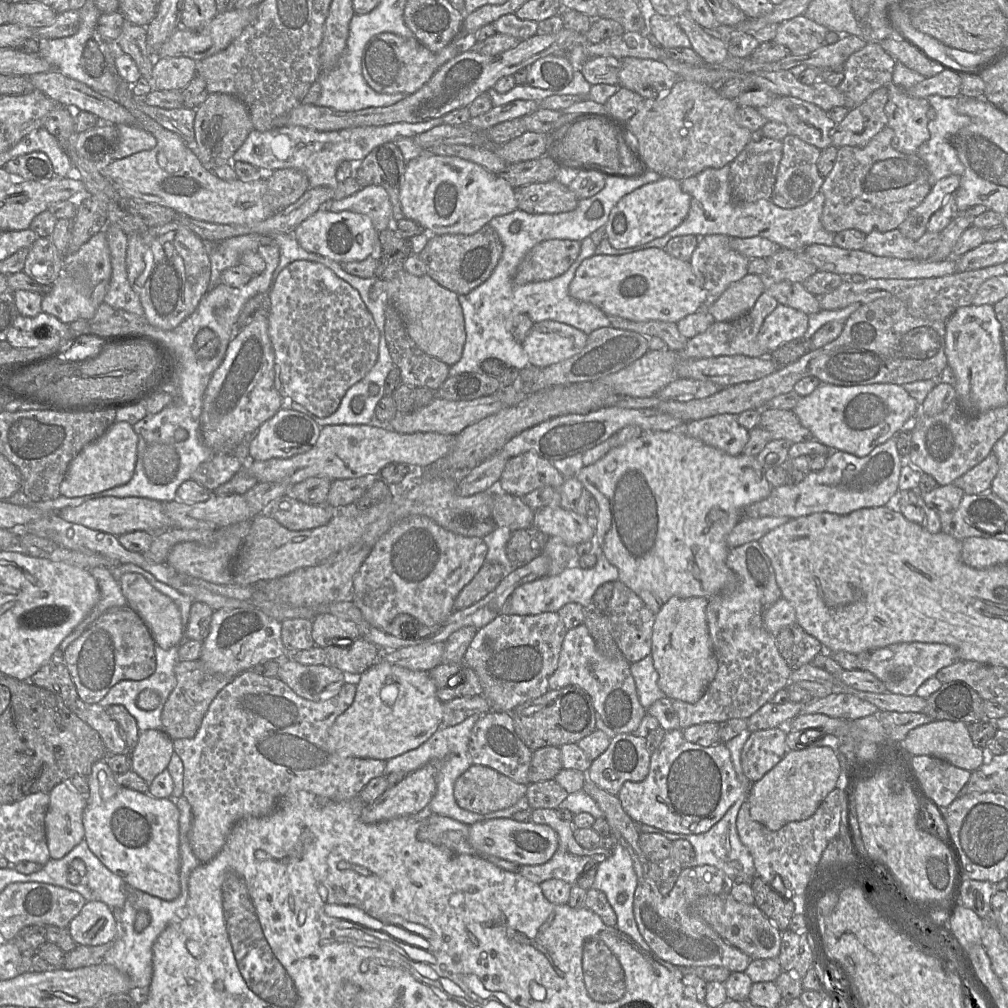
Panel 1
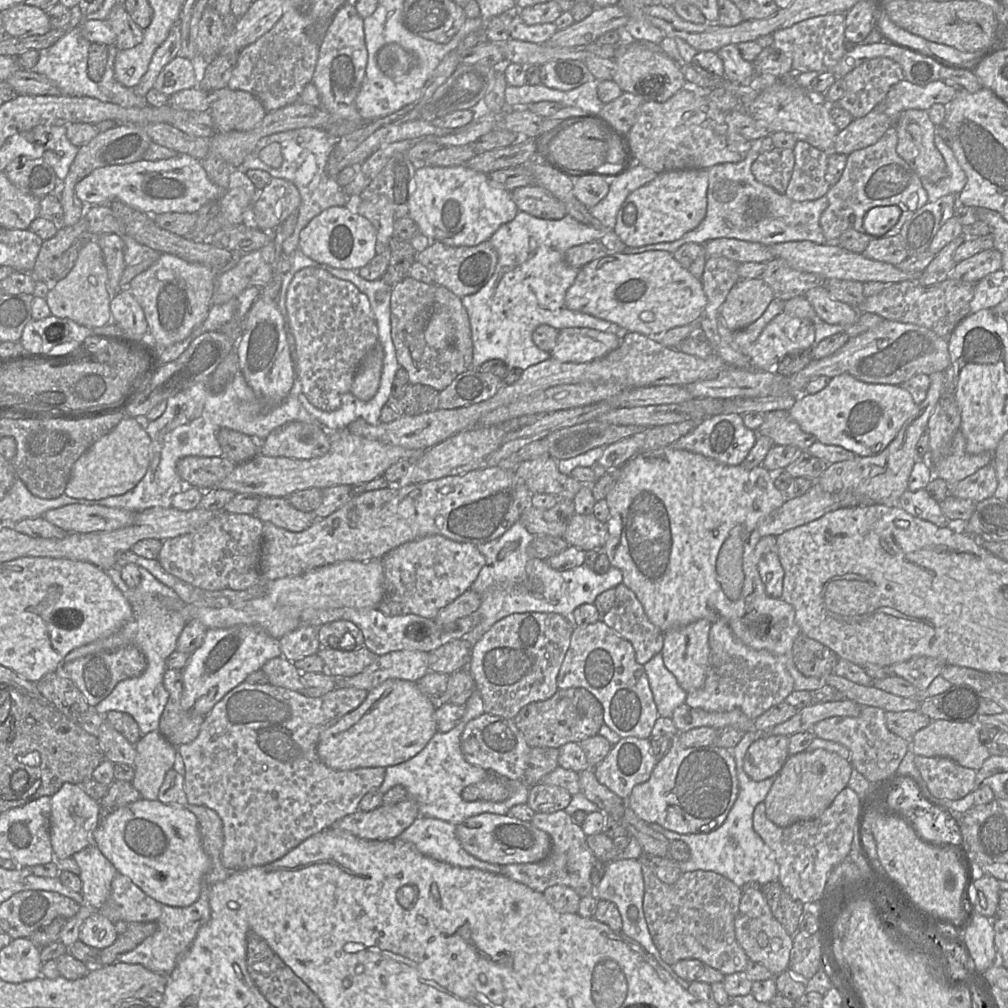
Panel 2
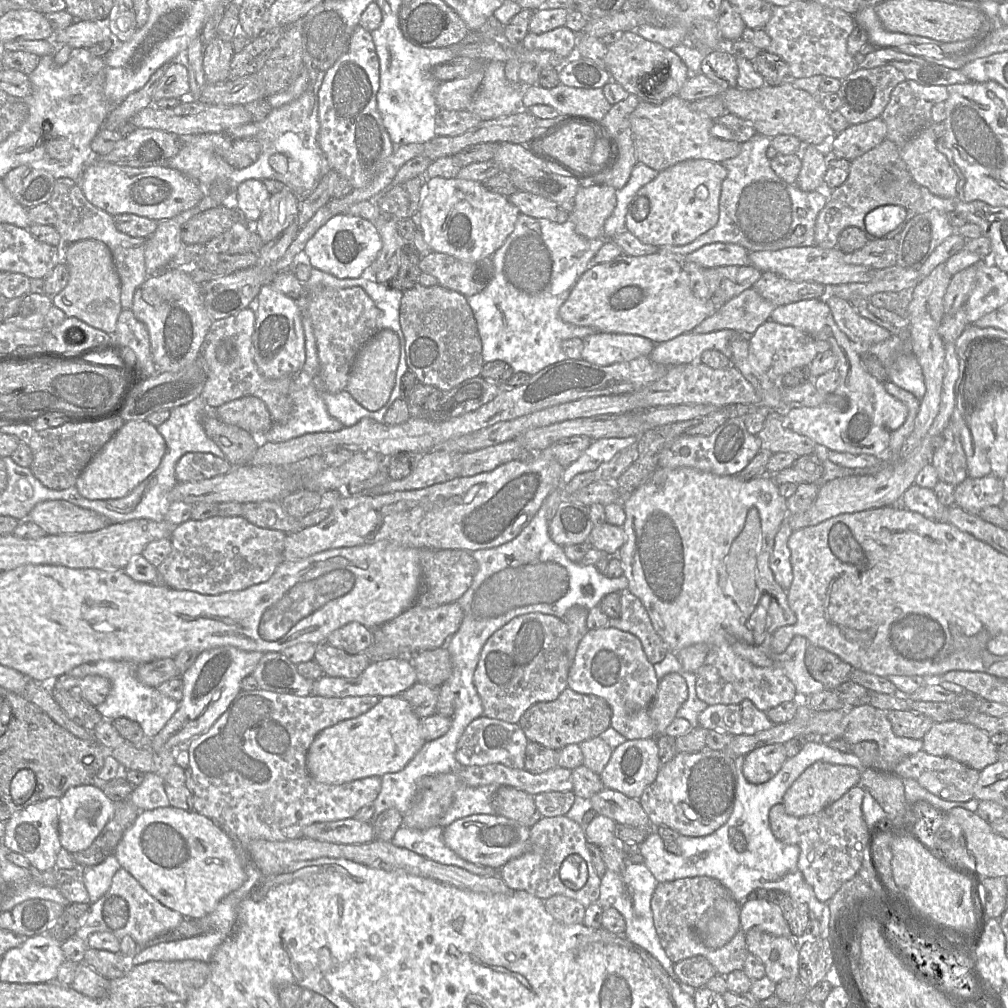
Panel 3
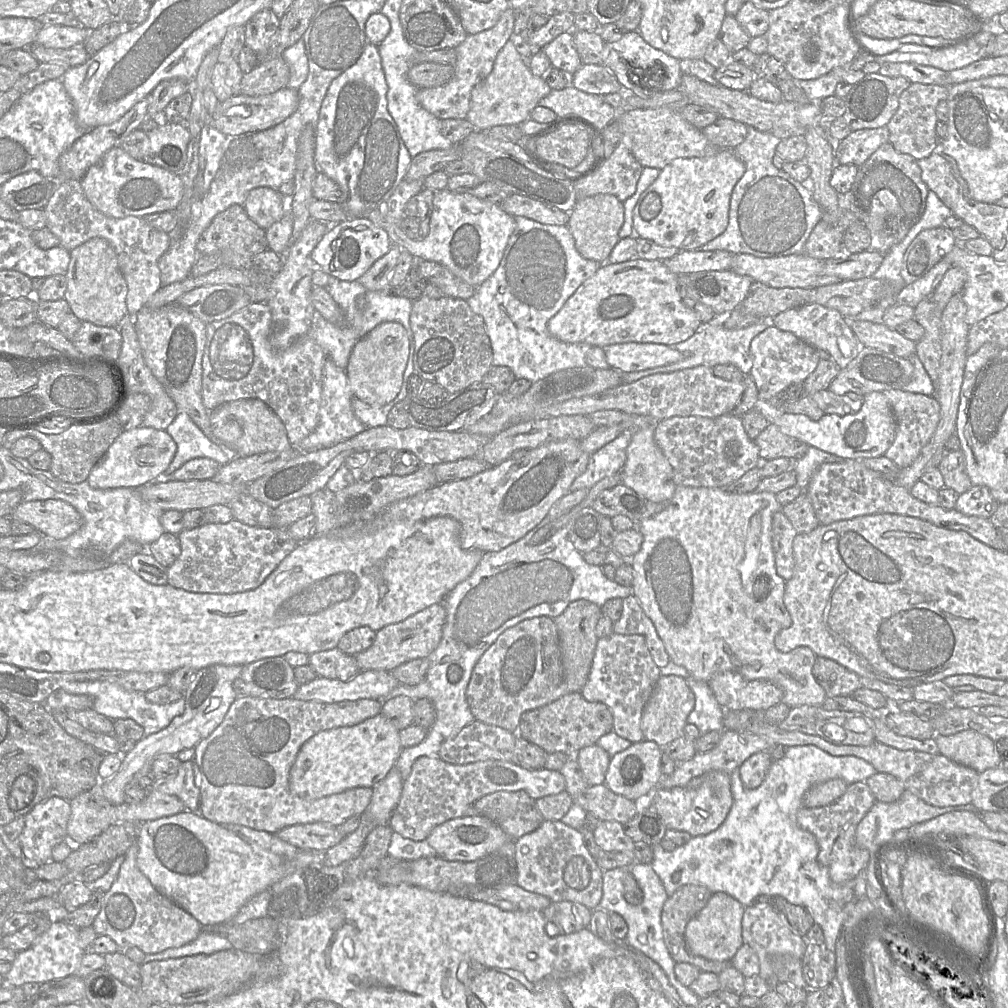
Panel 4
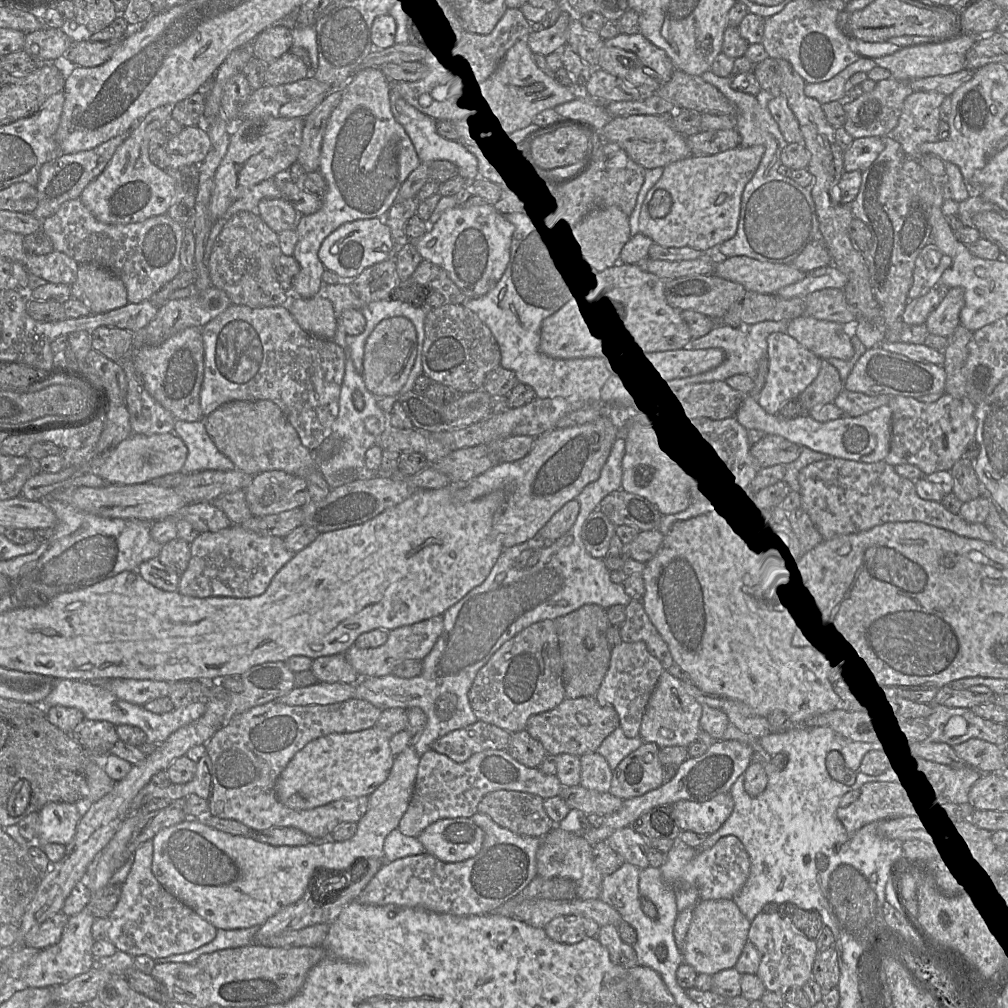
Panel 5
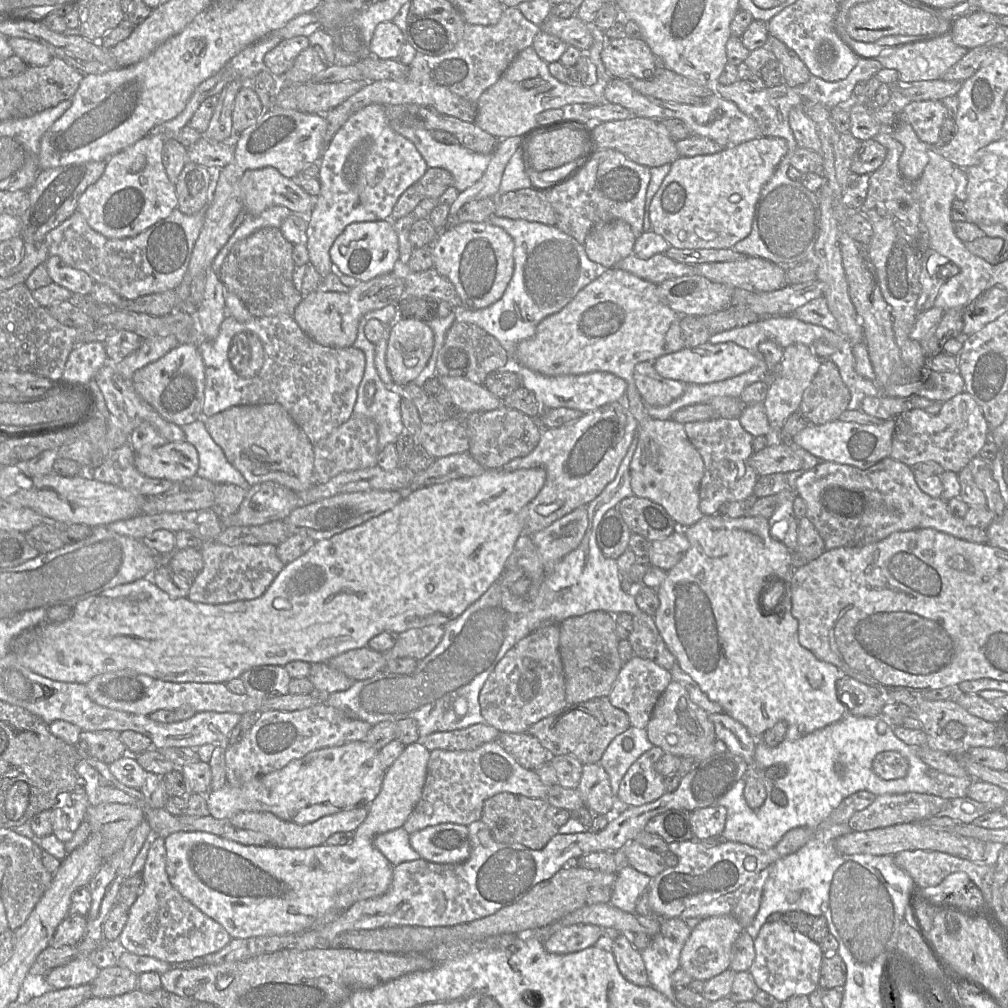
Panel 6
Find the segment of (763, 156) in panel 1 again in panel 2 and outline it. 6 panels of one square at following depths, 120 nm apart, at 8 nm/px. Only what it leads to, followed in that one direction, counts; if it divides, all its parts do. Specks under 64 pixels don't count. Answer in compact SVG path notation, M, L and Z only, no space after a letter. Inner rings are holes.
M772 148L760 153L751 166L757 181L779 193L784 193L790 182L795 157L793 149Z

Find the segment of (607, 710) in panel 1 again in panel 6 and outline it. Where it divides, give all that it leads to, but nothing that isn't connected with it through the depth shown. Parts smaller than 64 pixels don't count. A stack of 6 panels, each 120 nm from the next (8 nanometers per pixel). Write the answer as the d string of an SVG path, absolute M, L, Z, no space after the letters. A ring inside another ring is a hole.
M634 655L629 661L623 663L608 698L613 706L622 709L628 715L632 727L646 728L658 698L671 681L672 675L668 670L652 660Z

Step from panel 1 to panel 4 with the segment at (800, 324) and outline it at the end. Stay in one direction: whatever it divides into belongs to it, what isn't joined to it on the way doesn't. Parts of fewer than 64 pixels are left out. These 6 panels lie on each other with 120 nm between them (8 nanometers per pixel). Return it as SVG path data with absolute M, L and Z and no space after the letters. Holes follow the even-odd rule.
M774 326L766 328L753 338L750 344L753 365L749 376L758 389L759 405L769 403L778 393L794 383L803 383L816 369L820 357L817 349L804 342L793 333Z

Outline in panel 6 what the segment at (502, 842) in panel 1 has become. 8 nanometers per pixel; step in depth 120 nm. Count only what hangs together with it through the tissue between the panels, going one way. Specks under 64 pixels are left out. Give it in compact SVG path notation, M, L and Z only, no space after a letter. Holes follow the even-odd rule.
M462 824L428 826L411 834L409 840L420 858L435 863L461 863L469 858L471 852L469 830Z

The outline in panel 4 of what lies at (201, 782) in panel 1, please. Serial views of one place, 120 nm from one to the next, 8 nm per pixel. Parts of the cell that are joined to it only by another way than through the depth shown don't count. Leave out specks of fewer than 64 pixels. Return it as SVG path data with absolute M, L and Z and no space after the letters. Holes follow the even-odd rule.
M250 695L238 697L230 706L221 724L194 748L195 754L192 761L199 770L198 813L224 826L238 824L270 833L277 833L285 827L296 824L324 822L340 826L353 816L363 815L373 796L372 787L352 788L320 799L304 799L295 795L290 789L290 769L299 750L311 737L324 730L353 726L375 717L381 713L385 701L359 699L324 703L303 701L293 697L286 699L259 698Z

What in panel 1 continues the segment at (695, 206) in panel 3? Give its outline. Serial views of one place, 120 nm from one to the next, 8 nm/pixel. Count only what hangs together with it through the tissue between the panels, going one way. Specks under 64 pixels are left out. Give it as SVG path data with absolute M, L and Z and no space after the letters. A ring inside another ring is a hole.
M661 177L618 201L604 226L606 238L616 249L632 248L660 238L683 222L689 213L691 201L692 197L682 190L680 181Z

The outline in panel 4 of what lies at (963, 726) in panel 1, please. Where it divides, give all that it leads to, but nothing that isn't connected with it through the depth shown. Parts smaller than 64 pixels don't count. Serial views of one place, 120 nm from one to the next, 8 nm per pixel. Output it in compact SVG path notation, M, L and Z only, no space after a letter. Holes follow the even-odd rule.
M964 730L952 735L935 735L939 753L952 761L981 773L999 767L1002 757L995 741L975 730Z

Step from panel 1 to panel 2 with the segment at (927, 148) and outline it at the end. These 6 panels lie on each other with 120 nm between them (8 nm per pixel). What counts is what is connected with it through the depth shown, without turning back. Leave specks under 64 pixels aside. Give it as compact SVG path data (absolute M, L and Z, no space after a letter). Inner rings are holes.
M937 127L934 143L945 160L947 176L938 182L931 182L926 178L921 178L922 185L928 194L928 202L935 202L939 198L949 194L958 196L966 184L964 170L958 163L950 146L937 134Z

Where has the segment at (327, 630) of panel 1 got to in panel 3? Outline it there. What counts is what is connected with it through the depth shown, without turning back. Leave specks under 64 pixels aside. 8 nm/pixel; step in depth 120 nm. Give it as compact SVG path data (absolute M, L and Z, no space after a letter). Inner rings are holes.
M358 622L348 623L333 631L326 643L348 654L355 655L365 652L373 642L373 629Z

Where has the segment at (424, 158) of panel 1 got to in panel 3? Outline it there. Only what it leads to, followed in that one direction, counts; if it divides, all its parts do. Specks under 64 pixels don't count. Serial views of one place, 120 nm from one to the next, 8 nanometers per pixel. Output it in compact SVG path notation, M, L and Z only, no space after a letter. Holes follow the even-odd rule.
M434 177L426 181L419 212L410 219L415 221L417 229L422 230L424 240L431 251L445 253L466 262L476 262L492 257L504 244L513 232L520 213L509 197L490 191L484 183L457 177Z

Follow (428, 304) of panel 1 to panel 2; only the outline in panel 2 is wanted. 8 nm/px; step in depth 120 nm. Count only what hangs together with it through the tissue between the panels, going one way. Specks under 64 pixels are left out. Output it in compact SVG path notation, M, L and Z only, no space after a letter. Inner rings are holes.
M436 285L433 312L425 327L425 339L434 349L455 347L470 363L473 352L470 321L461 298Z

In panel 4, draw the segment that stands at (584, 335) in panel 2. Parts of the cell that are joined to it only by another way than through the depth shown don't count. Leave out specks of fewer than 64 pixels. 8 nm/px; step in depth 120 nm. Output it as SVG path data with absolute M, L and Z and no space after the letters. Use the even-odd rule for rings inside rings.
M627 342L612 344L603 349L610 367L621 373L666 366L684 358L675 348L657 343Z

